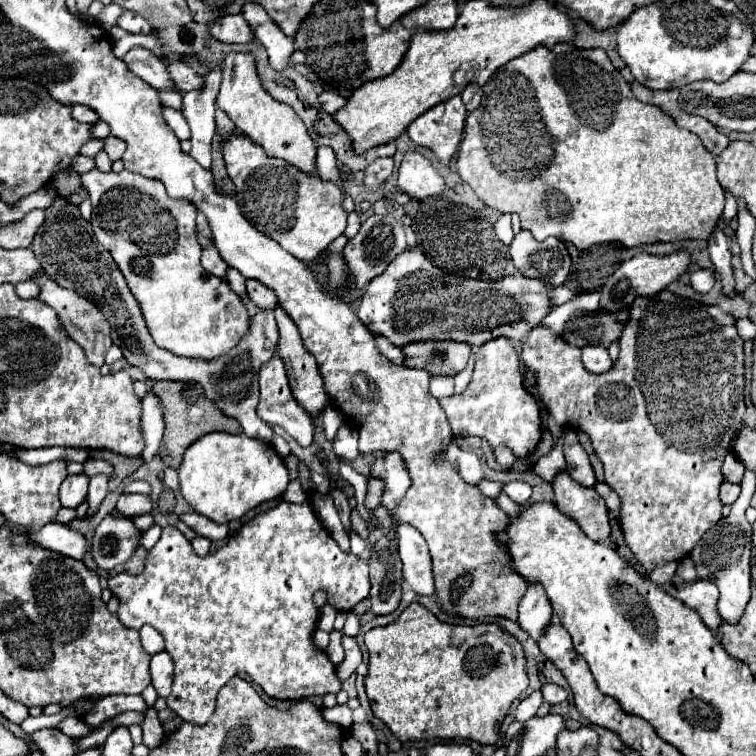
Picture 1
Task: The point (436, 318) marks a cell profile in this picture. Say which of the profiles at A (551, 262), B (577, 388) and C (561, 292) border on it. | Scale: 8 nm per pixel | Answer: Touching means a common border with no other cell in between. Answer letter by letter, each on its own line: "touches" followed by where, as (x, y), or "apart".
A: touches (536, 278)
B: touches (528, 333)
C: touches (549, 298)

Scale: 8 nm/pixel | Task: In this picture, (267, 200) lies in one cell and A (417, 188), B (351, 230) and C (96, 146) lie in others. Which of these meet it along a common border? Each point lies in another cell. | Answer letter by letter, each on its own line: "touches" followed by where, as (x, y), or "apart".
A: apart
B: touches (346, 223)
C: apart

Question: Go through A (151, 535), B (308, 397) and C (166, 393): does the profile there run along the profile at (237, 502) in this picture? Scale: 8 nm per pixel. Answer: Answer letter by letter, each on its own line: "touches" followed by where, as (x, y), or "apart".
A: apart
B: apart
C: touches (203, 435)

